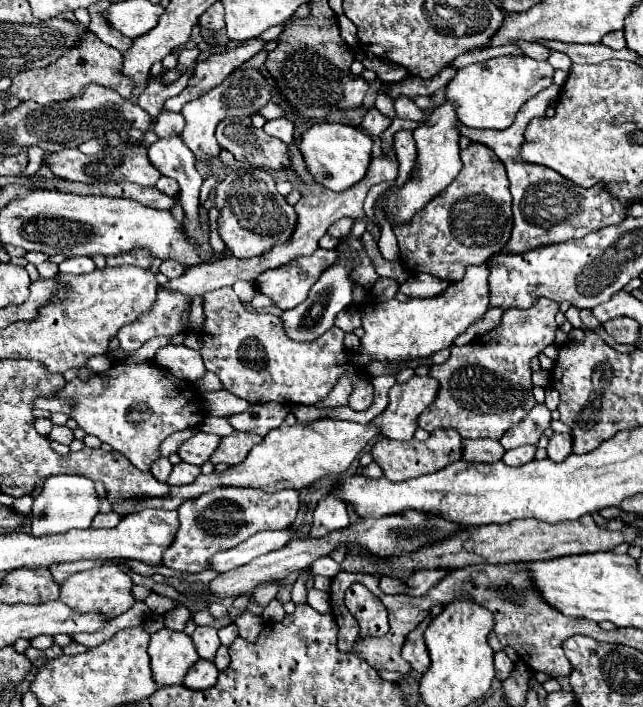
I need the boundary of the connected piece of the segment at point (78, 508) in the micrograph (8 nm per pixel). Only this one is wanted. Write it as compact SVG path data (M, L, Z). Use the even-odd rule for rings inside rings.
M53 475L43 483L43 491L33 503L31 511L31 527L33 535L55 535L65 533L69 529L87 529L91 527L93 517L99 513L99 495L91 479L81 475Z

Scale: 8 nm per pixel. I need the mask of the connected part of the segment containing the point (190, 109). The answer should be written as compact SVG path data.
M239 67L221 85L209 89L207 93L203 93L201 97L189 101L181 109L181 115L187 121L185 129L181 131L181 137L189 145L189 149L195 153L197 159L209 161L209 159L217 157L219 151L221 151L221 147L219 147L219 143L215 139L217 125L225 117L247 117L247 115L253 115L253 113L261 111L271 99L273 99L273 87L267 83L267 79L261 75L261 71L253 69L253 67L249 67L249 69Z

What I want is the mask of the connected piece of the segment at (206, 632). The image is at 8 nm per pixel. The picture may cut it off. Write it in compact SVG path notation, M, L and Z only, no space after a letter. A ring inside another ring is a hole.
M203 625L203 627L197 627L195 633L191 635L195 647L197 647L197 653L199 657L203 659L213 659L221 641L219 641L219 635L217 635L217 629L211 627L211 625Z

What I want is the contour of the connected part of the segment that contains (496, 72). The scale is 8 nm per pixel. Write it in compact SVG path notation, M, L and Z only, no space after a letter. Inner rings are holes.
M527 55L497 57L461 67L447 85L447 99L457 103L457 115L463 125L475 129L507 129L521 105L553 83L553 73L555 69L549 61L535 61Z

